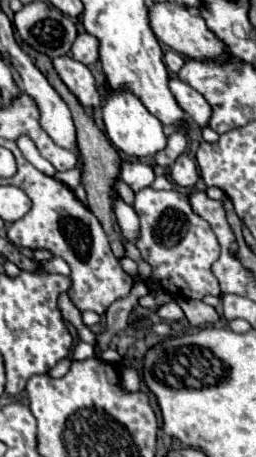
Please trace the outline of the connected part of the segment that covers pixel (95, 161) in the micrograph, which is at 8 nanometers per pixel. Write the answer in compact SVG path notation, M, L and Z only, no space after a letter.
M21 44L21 48L35 60L35 66L45 74L45 78L49 80L49 84L59 92L59 96L65 100L65 104L69 106L71 114L73 114L73 122L75 122L75 128L77 128L77 152L79 152L79 160L81 160L81 184L87 192L87 206L89 210L101 220L107 236L109 236L109 242L111 242L111 250L117 258L121 258L125 254L125 248L123 248L123 242L121 242L121 230L119 230L119 224L115 220L115 214L113 214L113 202L111 198L115 196L115 190L113 190L113 180L119 176L119 164L121 164L121 158L117 154L117 150L113 148L113 144L109 142L109 138L97 128L97 124L93 122L93 118L85 112L85 108L81 106L81 102L69 92L69 88L63 84L63 80L59 78L59 74L55 72L53 64L51 64L51 58L29 48L29 44Z

